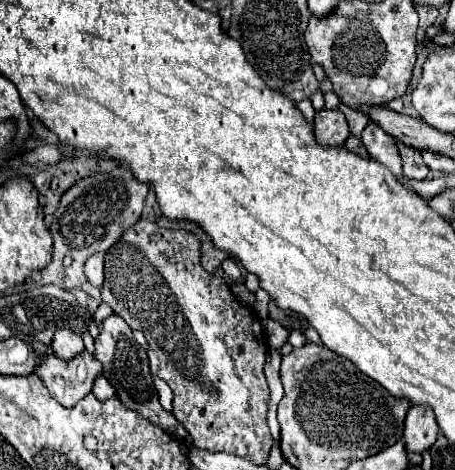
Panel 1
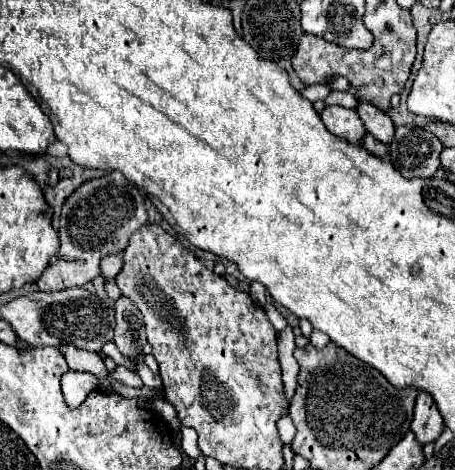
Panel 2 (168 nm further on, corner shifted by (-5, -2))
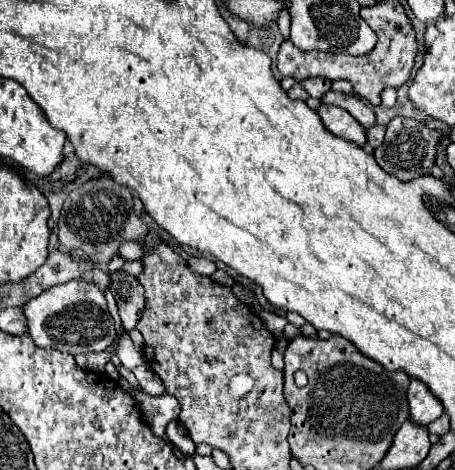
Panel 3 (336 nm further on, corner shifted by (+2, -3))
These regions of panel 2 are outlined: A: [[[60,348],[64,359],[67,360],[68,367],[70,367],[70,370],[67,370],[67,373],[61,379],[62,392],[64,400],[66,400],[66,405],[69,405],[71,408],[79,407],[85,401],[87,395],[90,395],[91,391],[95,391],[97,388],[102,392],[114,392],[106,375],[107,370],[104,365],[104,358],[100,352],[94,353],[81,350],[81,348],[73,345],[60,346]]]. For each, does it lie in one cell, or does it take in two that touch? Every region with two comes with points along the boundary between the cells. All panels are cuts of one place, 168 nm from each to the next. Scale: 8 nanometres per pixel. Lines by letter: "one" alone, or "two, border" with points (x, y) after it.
A: two, border (70, 370), (90, 371), (98, 379), (98, 387)

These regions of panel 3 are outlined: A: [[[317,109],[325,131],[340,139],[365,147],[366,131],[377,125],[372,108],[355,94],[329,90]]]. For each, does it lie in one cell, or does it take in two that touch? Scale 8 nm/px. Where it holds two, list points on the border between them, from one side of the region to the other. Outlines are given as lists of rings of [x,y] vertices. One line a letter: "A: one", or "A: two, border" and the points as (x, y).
A: two, border (322, 102), (342, 107), (366, 130)

